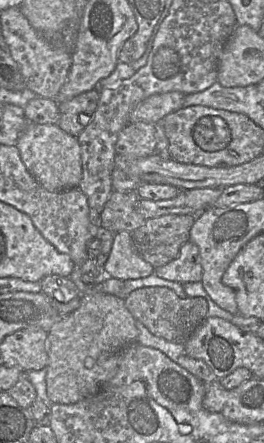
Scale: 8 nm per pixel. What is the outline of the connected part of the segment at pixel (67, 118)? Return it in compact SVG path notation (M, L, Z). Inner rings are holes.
M93 89L70 98L59 105L57 125L67 134L77 137L92 118L99 100L99 91Z

